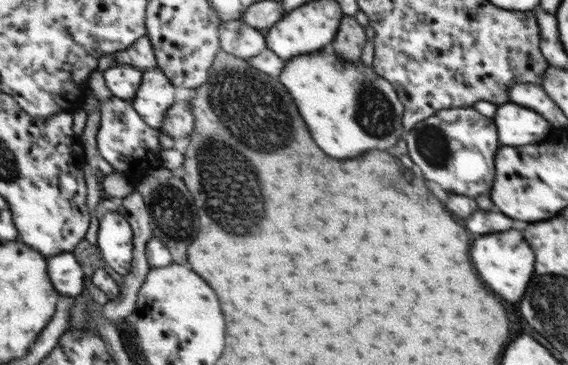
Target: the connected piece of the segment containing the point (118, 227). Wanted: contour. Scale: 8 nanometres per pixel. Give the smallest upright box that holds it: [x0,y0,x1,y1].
[98,211,135,278]

